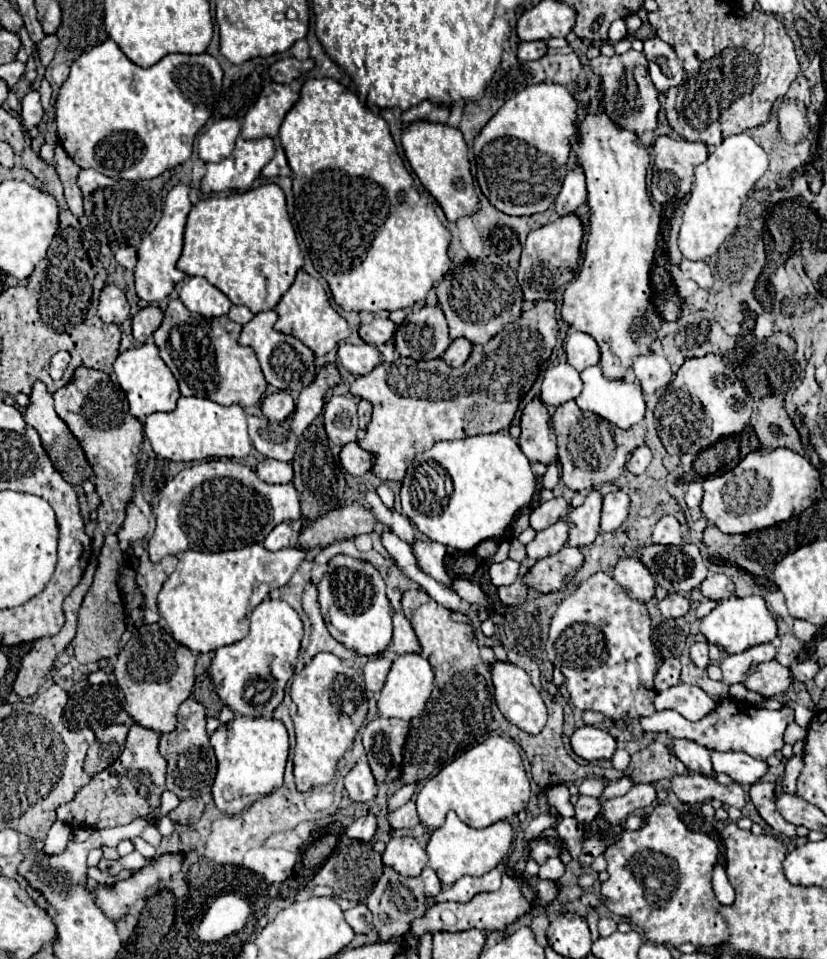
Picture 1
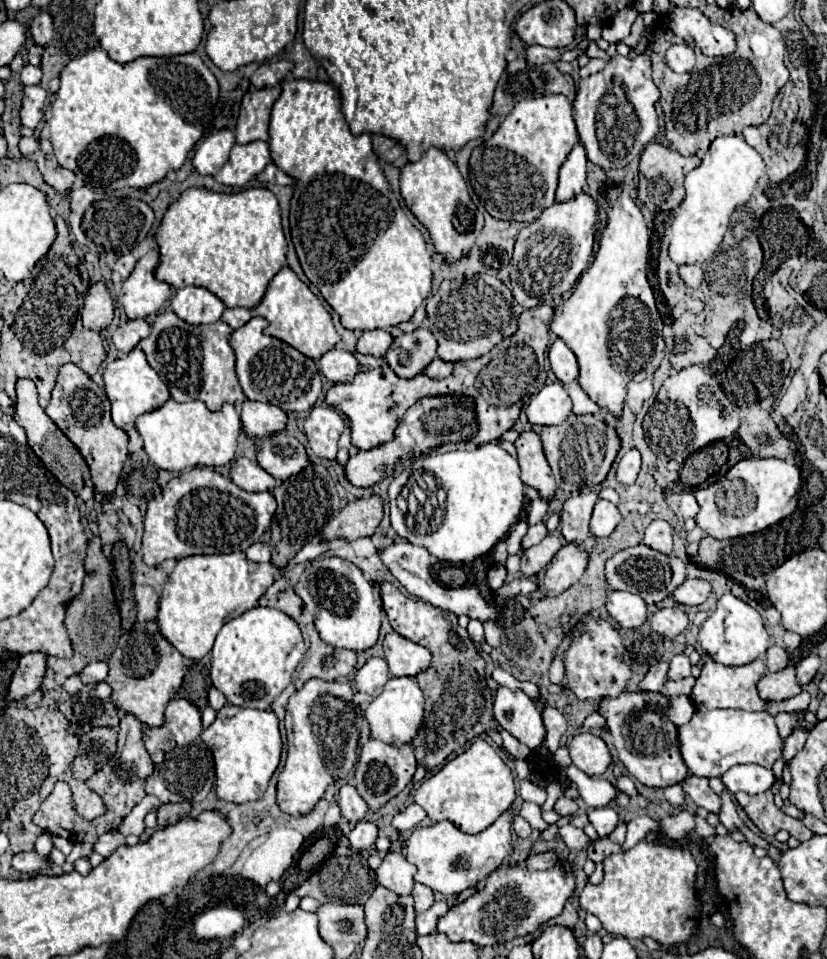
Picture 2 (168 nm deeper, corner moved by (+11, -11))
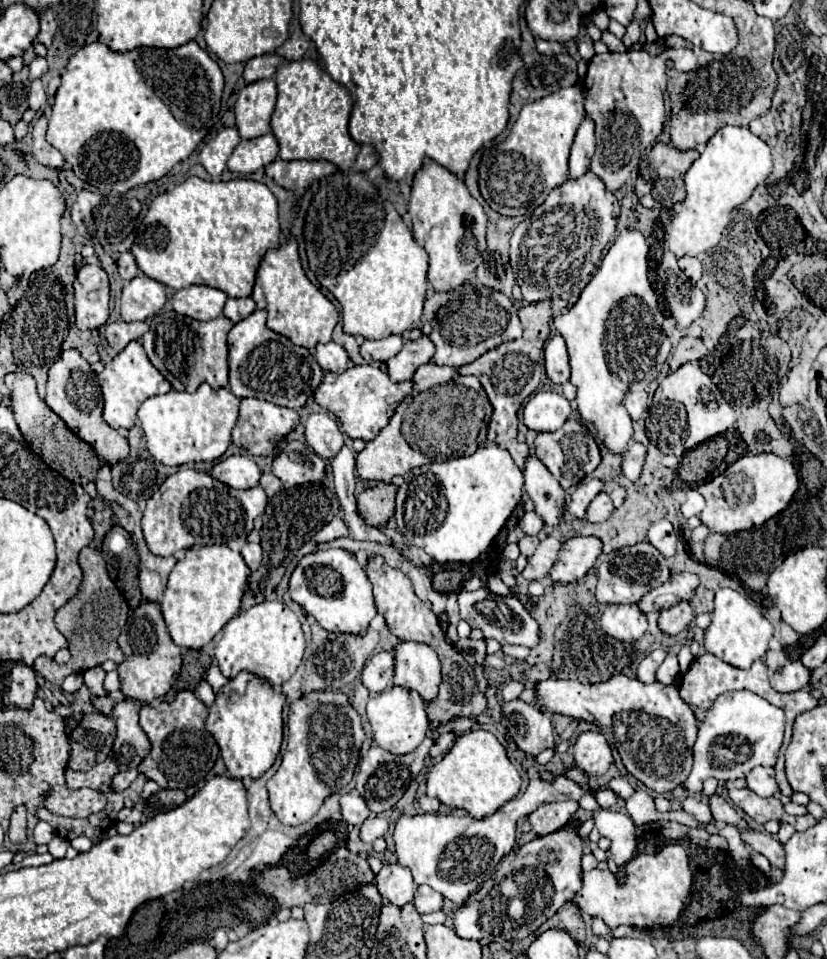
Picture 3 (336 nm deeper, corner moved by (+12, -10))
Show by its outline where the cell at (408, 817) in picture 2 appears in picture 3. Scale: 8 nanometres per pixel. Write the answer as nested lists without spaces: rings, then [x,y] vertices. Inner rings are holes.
[[[426,795],[418,797],[416,803],[418,803],[418,807],[420,807],[422,813],[436,813],[436,811],[440,809],[440,801],[436,801],[436,799],[428,799]]]

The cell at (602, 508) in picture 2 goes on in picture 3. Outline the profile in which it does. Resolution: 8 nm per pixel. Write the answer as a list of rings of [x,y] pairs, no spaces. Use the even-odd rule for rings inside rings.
[[[600,491],[600,495],[594,497],[594,501],[590,503],[590,507],[586,511],[586,521],[602,523],[612,515],[612,511],[614,511],[614,505],[612,505],[610,497],[604,491]]]

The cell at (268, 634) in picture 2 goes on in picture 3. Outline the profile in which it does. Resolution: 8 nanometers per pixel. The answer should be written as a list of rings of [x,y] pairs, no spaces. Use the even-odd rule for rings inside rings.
[[[264,601],[238,613],[226,623],[216,645],[216,663],[228,679],[234,679],[238,673],[246,671],[268,681],[274,689],[280,689],[300,665],[304,647],[306,641],[296,613],[284,603]]]

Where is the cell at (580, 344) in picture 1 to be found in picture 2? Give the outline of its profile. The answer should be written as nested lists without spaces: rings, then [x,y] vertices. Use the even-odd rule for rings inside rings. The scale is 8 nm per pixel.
[[[557,338],[549,348],[549,364],[561,384],[569,384],[579,376],[577,358],[561,338]]]

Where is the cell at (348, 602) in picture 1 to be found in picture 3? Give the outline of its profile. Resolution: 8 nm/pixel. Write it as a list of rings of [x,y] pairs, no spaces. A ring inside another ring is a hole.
[[[326,549],[306,555],[290,577],[290,597],[330,633],[364,635],[378,613],[364,569],[344,549]]]

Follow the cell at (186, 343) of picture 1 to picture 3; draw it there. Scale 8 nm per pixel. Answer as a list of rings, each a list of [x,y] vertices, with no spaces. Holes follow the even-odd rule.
[[[160,311],[150,323],[150,331],[142,335],[142,347],[150,363],[164,375],[174,391],[194,393],[202,383],[208,383],[212,389],[230,387],[226,335],[232,325],[234,323],[224,315],[212,321],[196,321],[176,311]]]

